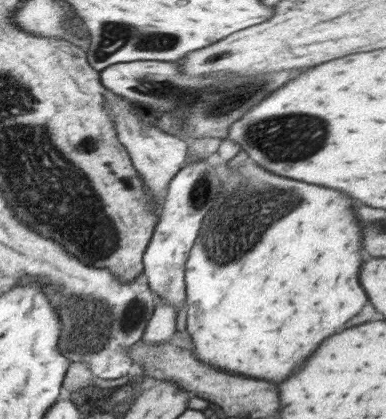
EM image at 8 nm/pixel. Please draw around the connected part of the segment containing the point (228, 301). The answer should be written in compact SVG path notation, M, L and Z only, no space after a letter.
M247 160L242 167L233 171L228 166L224 166L227 175L245 175L245 184L249 180L251 188L227 188L222 186L222 192L216 199L211 212L202 218L201 228L199 229L196 243L191 247L189 258L186 262L185 282L186 282L186 306L187 306L187 332L192 338L191 352L201 363L215 367L215 369L225 372L232 372L271 382L281 382L283 378L289 378L293 372L301 368L301 364L309 358L315 348L321 346L321 342L329 336L333 336L345 322L349 322L353 316L359 314L359 310L367 304L367 296L363 288L359 286L359 271L362 267L363 258L369 254L361 254L361 228L357 226L357 220L353 218L353 208L351 208L351 198L345 196L339 190L333 188L323 188L323 186L313 186L313 184L303 184L297 180L287 180L273 176L267 170L261 170L255 166L251 160Z

